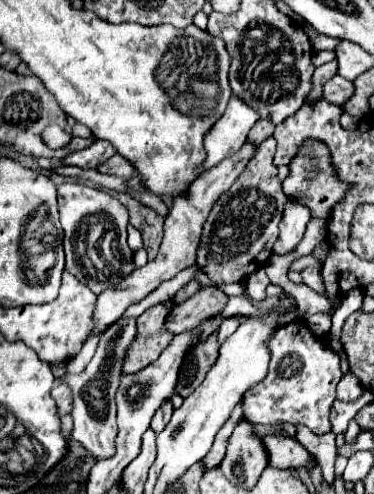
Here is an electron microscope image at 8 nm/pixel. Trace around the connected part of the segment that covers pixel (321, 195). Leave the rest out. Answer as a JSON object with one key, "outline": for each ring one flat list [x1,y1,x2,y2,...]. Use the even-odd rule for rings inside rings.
{"outline":[[306,139,298,147,298,153,294,155,294,159,290,161,288,167,290,167,290,175,282,183,284,193,290,195,290,197,300,197,302,203,306,203,310,207,312,215,316,215,320,219,326,219,326,213,338,201,342,201,342,197,350,189,350,185,346,185,344,181,338,181,338,175,334,173,332,163,330,163,330,149,322,141]]}

